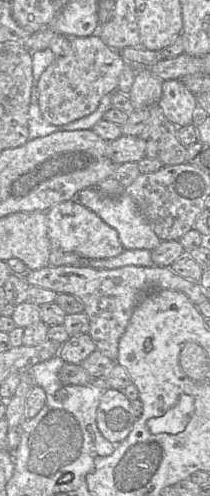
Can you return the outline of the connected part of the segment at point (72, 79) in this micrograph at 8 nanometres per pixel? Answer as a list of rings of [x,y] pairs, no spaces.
[[[97,35],[71,38],[69,54],[56,57],[38,81],[43,118],[52,125],[62,126],[92,114],[105,95],[118,91],[119,77],[127,64],[119,52],[108,47]]]

